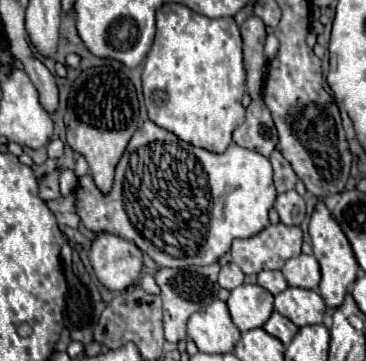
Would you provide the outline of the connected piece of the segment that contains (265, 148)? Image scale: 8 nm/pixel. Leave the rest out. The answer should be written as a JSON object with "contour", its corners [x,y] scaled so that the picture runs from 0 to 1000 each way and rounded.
{"contour":[[[713,274],[686,280],[669,313],[669,335],[637,363],[637,391],[669,413],[691,413],[719,435],[735,435],[757,402],[757,363],[740,335],[740,313]]]}

